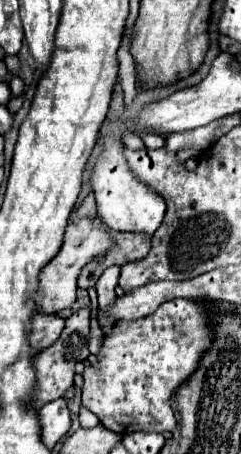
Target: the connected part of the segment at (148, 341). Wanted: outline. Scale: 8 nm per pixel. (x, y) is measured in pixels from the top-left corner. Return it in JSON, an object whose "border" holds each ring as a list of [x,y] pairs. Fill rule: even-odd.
{"border":[[[171,299],[163,303],[153,315],[115,323],[113,333],[105,337],[103,347],[97,353],[101,365],[99,371],[91,365],[87,365],[83,371],[83,405],[99,417],[103,427],[119,435],[127,435],[133,431],[173,431],[177,427],[177,419],[171,407],[171,397],[175,395],[177,387],[181,387],[197,371],[197,365],[201,363],[205,351],[209,351],[209,347],[213,345],[213,319],[217,315],[219,313],[213,303],[195,299]]]}

